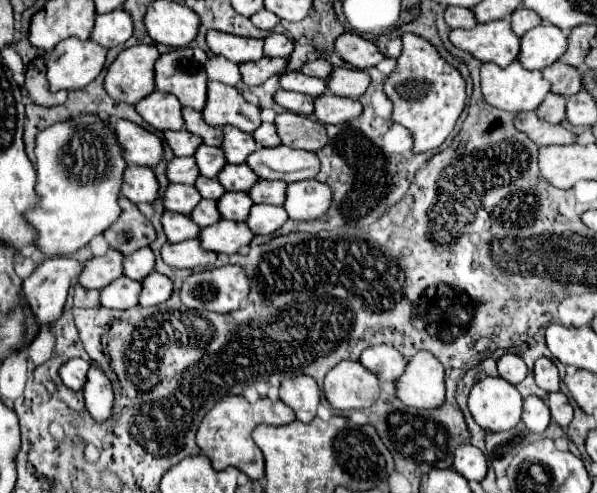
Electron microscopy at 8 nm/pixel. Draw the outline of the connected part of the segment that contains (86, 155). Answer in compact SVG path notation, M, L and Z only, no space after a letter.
M92 113L56 123L38 133L34 153L38 159L36 195L40 201L36 209L30 209L24 217L28 217L28 223L36 229L36 247L46 257L60 257L78 251L118 219L118 195L122 173L126 169L120 151L114 131Z

